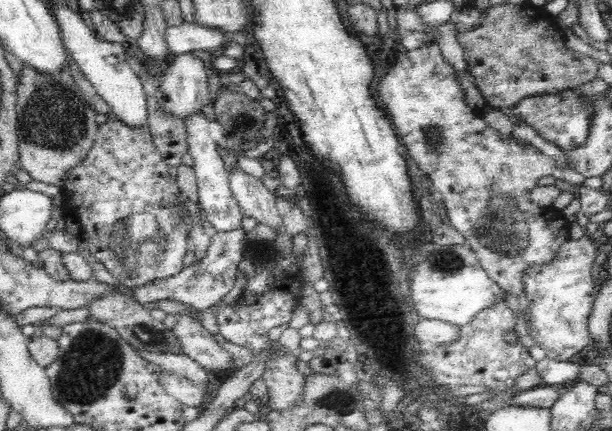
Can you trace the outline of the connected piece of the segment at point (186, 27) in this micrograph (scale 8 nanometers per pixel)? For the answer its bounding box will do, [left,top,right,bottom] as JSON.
[164,21,227,57]

